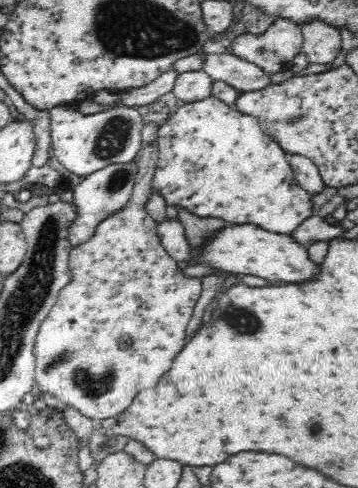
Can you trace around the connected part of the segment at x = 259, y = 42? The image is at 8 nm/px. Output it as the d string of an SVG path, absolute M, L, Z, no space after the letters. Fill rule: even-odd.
M276 18L263 33L245 32L235 37L230 46L231 53L254 63L264 74L271 76L281 71L282 65L291 63L299 53L303 53L303 34L301 26L289 22L288 19Z

